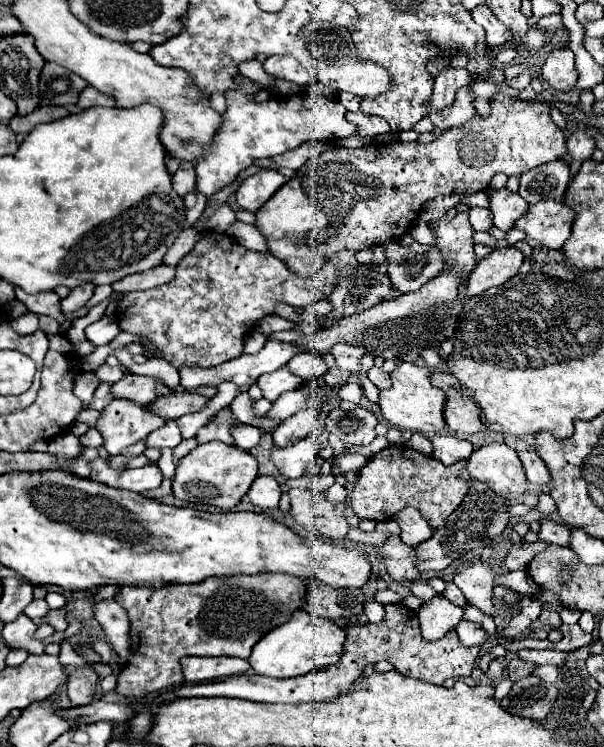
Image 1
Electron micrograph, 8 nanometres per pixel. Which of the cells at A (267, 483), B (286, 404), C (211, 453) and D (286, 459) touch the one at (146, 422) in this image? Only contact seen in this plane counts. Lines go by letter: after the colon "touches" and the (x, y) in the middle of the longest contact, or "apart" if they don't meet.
A: apart
B: apart
C: apart
D: apart

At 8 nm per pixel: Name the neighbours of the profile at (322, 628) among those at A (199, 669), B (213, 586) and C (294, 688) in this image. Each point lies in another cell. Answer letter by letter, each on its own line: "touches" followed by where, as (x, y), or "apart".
A: touches (250, 665)
B: touches (273, 629)
C: touches (311, 670)

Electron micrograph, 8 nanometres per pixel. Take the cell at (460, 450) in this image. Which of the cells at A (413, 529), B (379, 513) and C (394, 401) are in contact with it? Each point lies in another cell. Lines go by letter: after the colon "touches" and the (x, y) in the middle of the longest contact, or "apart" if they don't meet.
A: apart
B: touches (442, 462)
C: touches (437, 433)

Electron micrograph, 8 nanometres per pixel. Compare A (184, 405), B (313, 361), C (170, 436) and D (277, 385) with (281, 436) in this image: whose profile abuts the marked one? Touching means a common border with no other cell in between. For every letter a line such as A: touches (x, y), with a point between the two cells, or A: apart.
A: apart
B: apart
C: apart
D: apart

